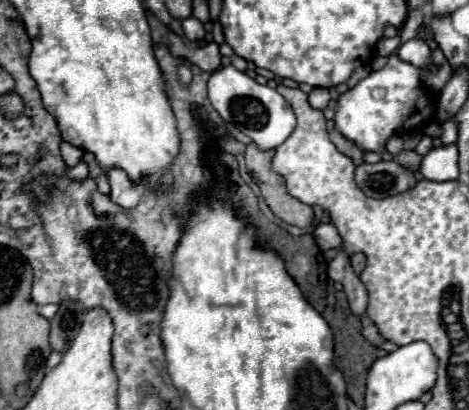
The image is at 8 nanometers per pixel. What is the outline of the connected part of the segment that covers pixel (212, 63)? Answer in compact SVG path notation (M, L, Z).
M208 43L204 47L196 47L192 49L192 59L188 59L190 63L198 65L202 71L216 71L220 67L220 51L218 51L218 43Z

